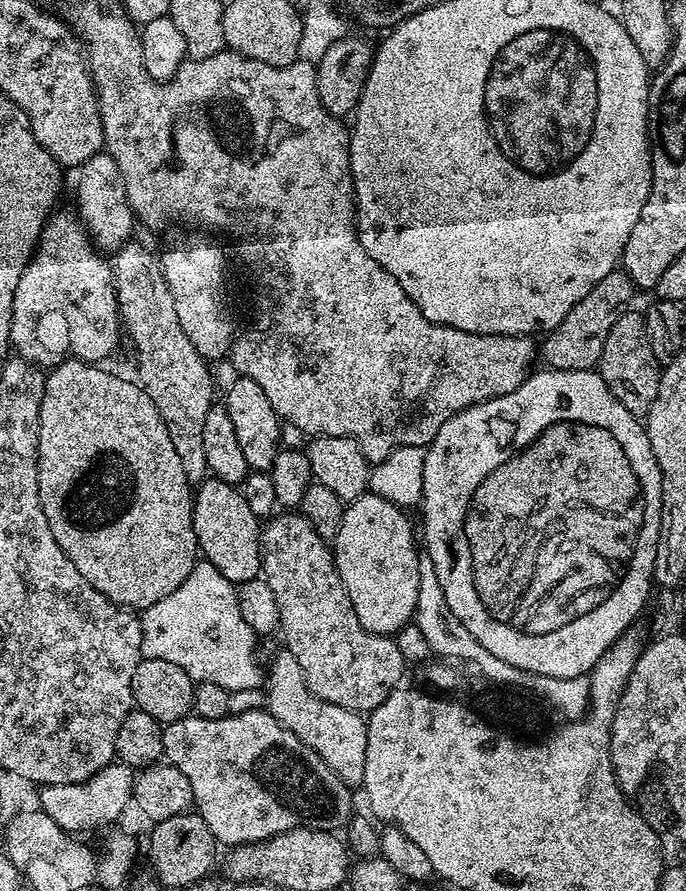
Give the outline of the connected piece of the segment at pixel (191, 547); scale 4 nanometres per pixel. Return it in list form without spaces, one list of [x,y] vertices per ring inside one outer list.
[[[75,358],[64,360],[51,369],[46,376],[44,398],[40,403],[40,446],[36,465],[42,510],[46,514],[50,534],[54,534],[54,542],[62,546],[66,558],[74,562],[78,574],[82,574],[82,578],[86,578],[86,582],[90,582],[94,590],[98,590],[122,608],[143,610],[154,606],[154,602],[166,598],[166,594],[182,586],[186,574],[190,574],[190,570],[196,565],[198,545],[192,521],[193,485],[186,478],[186,470],[182,470],[182,458],[178,458],[178,450],[174,450],[174,442],[170,442],[170,430],[166,430],[166,422],[162,422],[150,394],[146,394],[144,387],[135,379],[132,380],[115,376],[114,373],[107,372],[104,366]]]

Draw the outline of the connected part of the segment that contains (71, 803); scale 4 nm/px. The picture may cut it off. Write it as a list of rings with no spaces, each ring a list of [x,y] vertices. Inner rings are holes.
[[[119,762],[107,764],[98,774],[94,774],[81,784],[46,784],[39,789],[39,811],[45,812],[62,831],[69,834],[84,834],[95,828],[112,824],[133,803],[136,776],[133,769]]]

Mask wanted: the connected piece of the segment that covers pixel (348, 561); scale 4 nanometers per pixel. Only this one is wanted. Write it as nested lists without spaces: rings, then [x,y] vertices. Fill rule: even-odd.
[[[362,495],[345,507],[342,526],[334,541],[336,569],[342,578],[342,586],[346,586],[346,594],[350,594],[354,614],[358,614],[358,622],[362,622],[364,629],[376,636],[391,637],[416,614],[419,598],[418,546],[412,537],[412,524],[404,514],[403,507],[392,504],[386,498]]]

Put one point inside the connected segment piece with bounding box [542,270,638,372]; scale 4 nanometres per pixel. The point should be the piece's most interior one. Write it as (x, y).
(576, 344)

